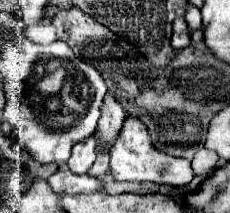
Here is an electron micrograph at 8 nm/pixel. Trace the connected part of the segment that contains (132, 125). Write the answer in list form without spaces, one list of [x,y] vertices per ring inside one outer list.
[[[126,118],[124,126],[116,138],[116,144],[110,150],[110,172],[118,182],[126,182],[126,180],[144,182],[146,180],[146,182],[168,184],[168,186],[186,186],[194,178],[194,170],[188,160],[166,156],[166,154],[154,150],[154,146],[150,146],[148,130],[138,118]]]

